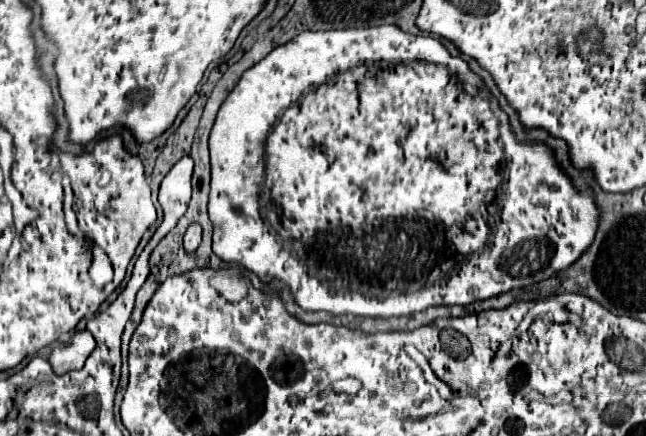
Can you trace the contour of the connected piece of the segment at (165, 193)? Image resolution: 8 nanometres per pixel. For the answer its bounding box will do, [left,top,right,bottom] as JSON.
[158,156,194,212]

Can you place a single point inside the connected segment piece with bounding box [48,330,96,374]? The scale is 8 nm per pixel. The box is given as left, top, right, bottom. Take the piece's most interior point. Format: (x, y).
(72, 356)

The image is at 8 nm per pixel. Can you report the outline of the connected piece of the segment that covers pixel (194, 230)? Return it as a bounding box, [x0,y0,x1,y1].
[184,224,202,252]

